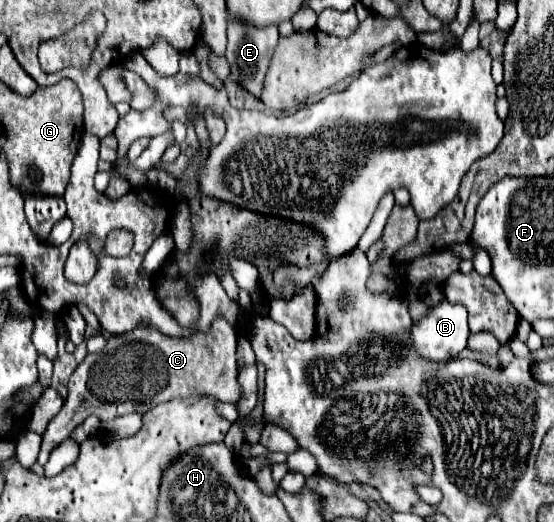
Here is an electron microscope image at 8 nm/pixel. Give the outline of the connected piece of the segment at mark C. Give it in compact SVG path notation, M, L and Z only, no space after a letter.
M218 315L206 333L194 331L190 337L170 337L150 325L110 337L100 353L86 355L68 383L68 397L62 411L48 423L42 437L38 463L46 465L50 451L70 437L70 431L88 415L112 421L126 413L146 413L174 397L210 395L224 403L238 403L242 389L238 385L236 329Z

